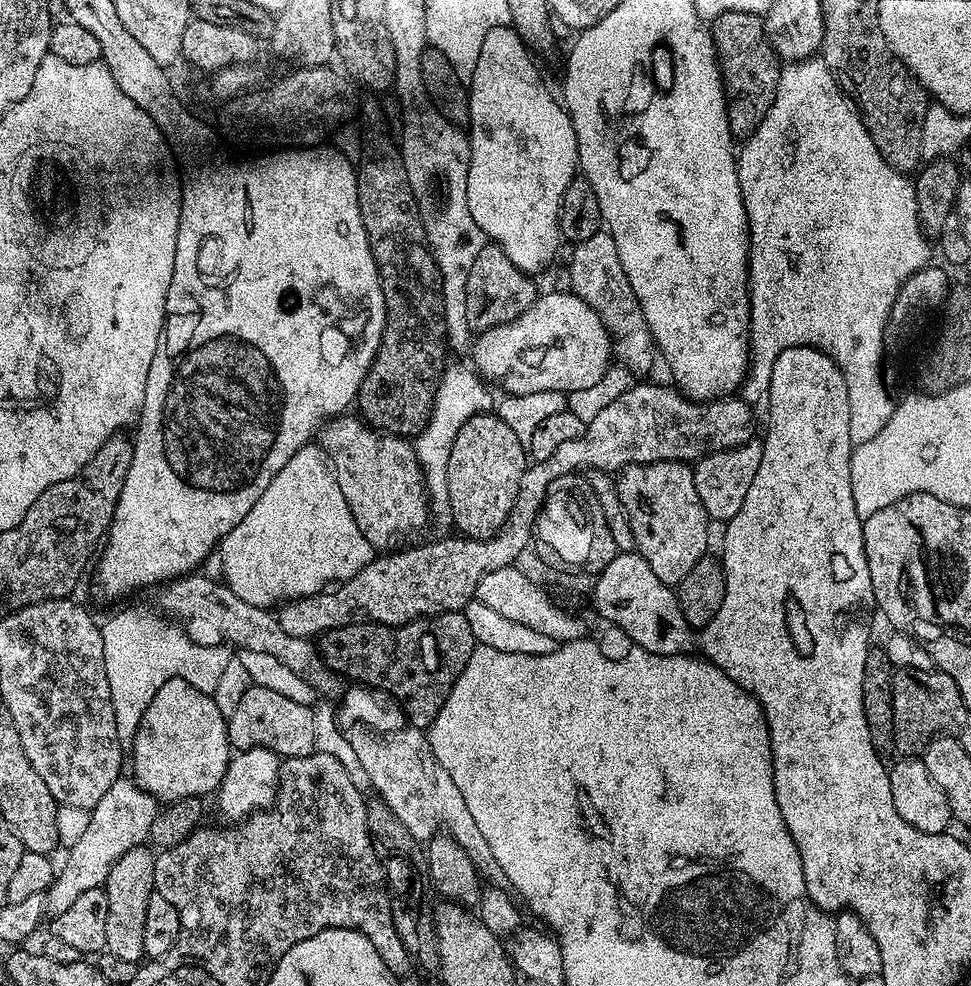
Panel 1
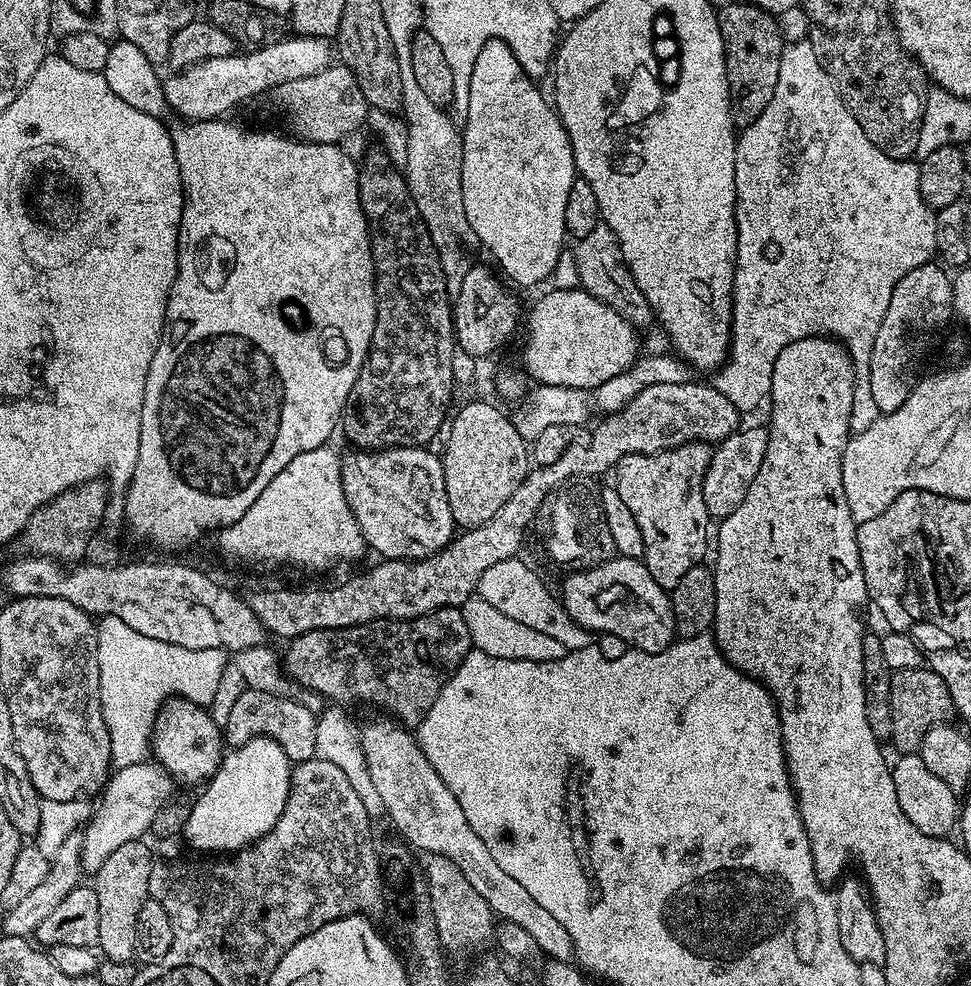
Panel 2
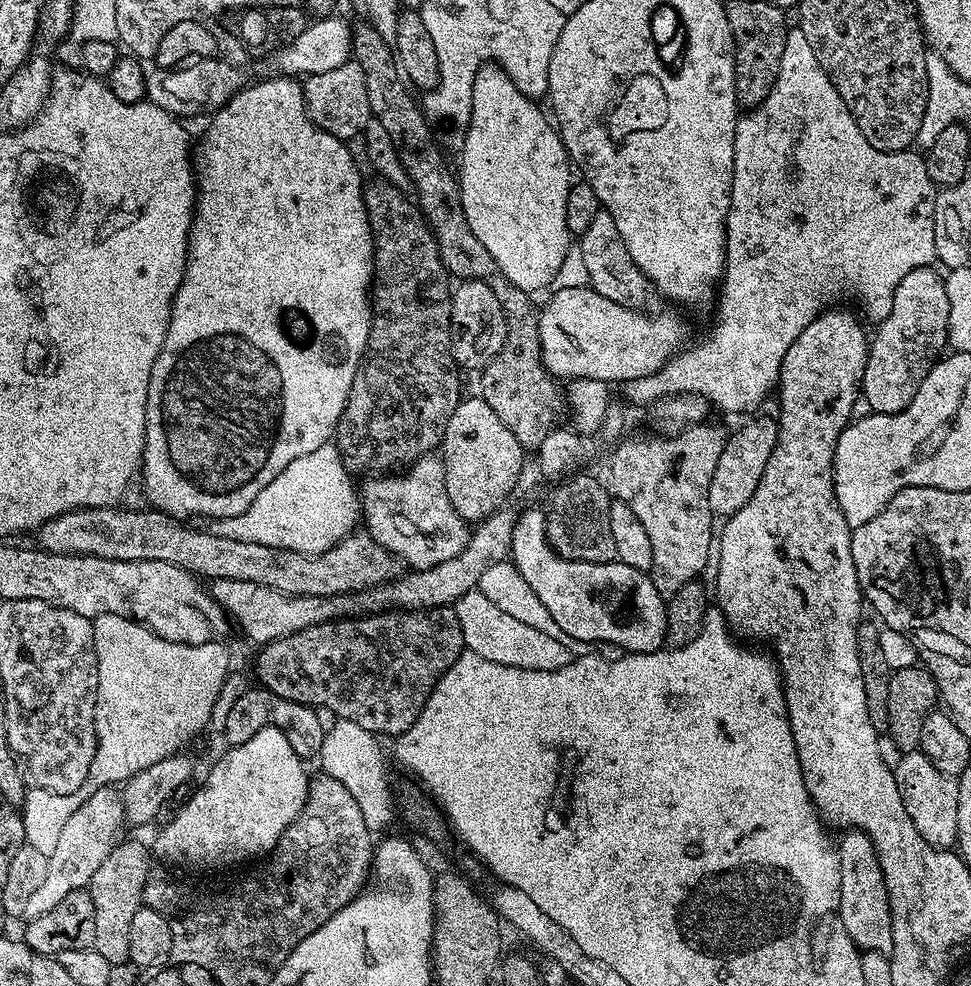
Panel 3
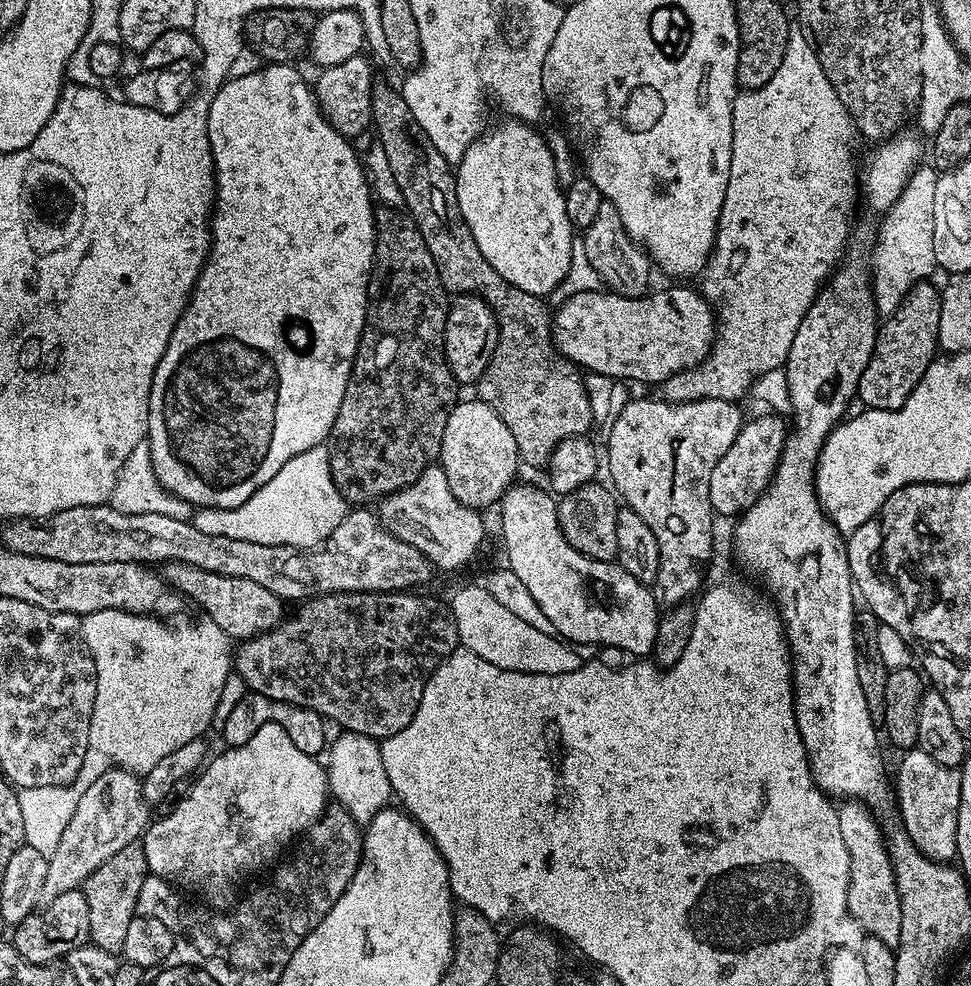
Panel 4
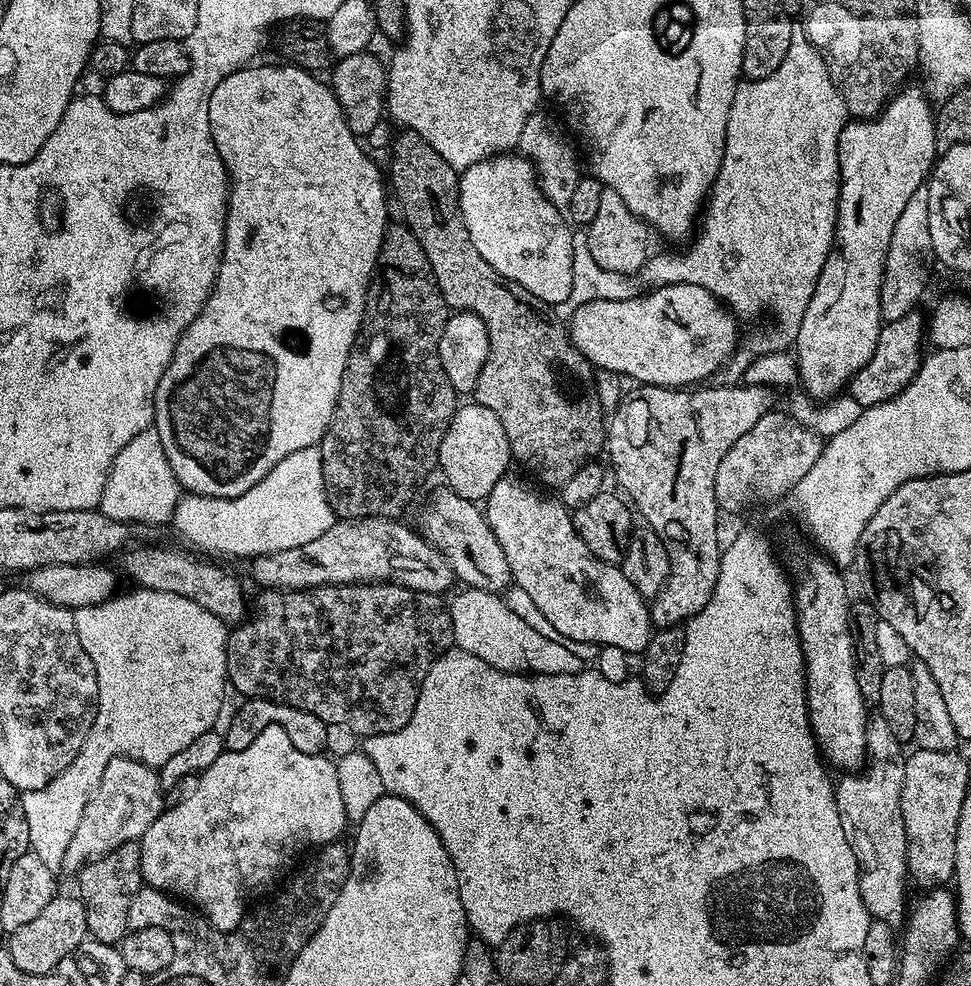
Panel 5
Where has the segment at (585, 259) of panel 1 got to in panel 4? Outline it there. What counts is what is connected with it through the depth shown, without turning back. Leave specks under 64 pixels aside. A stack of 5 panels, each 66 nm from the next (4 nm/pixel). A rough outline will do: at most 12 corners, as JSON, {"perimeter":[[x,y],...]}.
{"perimeter":[[609,200],[583,229],[586,258],[619,296],[649,291],[654,265]]}

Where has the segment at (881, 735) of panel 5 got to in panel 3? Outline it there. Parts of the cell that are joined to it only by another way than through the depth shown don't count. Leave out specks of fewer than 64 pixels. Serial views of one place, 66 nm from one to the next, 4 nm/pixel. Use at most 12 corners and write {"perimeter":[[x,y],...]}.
{"perimeter":[[848,830],[839,927],[860,952],[891,957],[894,926],[878,854]]}

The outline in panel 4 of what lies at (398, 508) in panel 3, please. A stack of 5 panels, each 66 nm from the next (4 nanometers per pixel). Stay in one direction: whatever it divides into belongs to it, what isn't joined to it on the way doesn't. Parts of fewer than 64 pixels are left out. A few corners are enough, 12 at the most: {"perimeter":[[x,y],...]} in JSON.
{"perimeter":[[439,463],[378,504],[381,522],[437,569],[464,568],[484,520]]}

